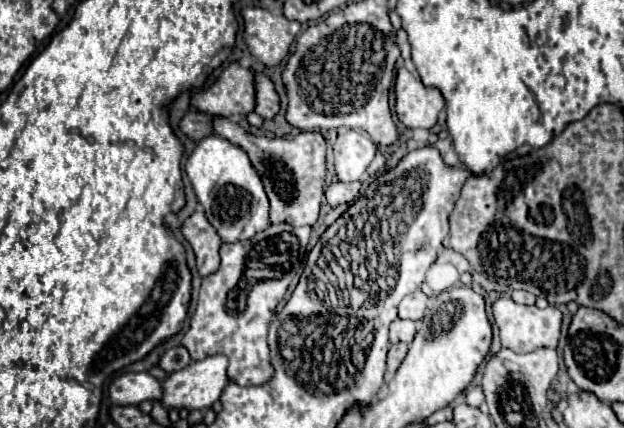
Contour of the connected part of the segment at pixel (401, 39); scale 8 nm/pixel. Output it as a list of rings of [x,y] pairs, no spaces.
[[[402,28],[396,32],[396,43],[400,49],[401,57],[404,60],[410,59],[411,58],[410,44],[408,42],[407,33]]]

